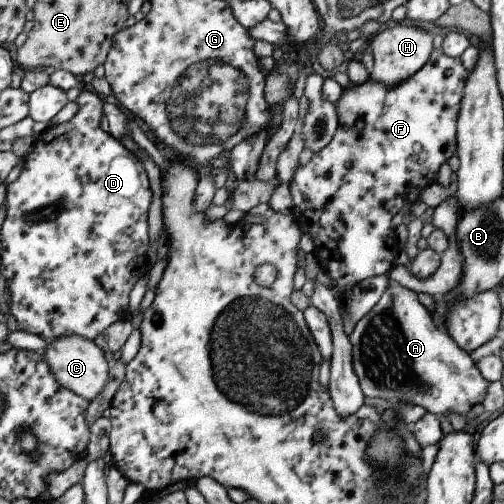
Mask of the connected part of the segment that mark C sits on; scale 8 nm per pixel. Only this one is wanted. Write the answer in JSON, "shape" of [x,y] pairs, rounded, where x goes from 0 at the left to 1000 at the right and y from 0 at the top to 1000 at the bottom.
{"shape":[[[155,665],[99,673],[91,679],[85,702],[97,740],[103,740],[109,756],[123,770],[145,778],[175,798],[200,778],[214,754],[220,726],[212,722],[206,700],[181,675]]]}

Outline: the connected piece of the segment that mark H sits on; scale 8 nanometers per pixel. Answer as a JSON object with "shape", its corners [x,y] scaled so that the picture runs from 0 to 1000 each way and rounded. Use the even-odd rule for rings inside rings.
{"shape":[[[782,44],[780,52],[770,52],[730,81],[730,91],[738,99],[740,133],[732,147],[738,161],[760,165],[762,173],[782,173],[798,159],[812,157],[821,143],[827,143],[851,115],[859,69],[837,60],[823,50],[792,48]]]}

